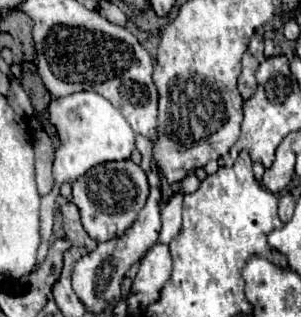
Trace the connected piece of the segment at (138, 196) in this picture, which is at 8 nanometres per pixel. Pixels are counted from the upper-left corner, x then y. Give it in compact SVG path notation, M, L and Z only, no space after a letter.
M130 160L98 164L72 184L72 202L80 210L84 230L96 242L120 236L126 228L130 228L140 208L144 206L146 198L148 198L146 174L138 164Z

